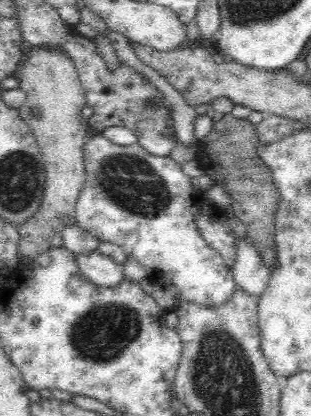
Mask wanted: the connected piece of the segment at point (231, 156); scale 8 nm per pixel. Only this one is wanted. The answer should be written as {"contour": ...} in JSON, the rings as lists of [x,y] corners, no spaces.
{"contour":[[[229,113],[216,117],[211,132],[199,141],[196,161],[204,174],[229,194],[232,210],[246,226],[246,238],[258,249],[263,264],[272,269],[276,267],[274,222],[280,196],[270,168],[258,156],[258,144],[255,125]]]}

